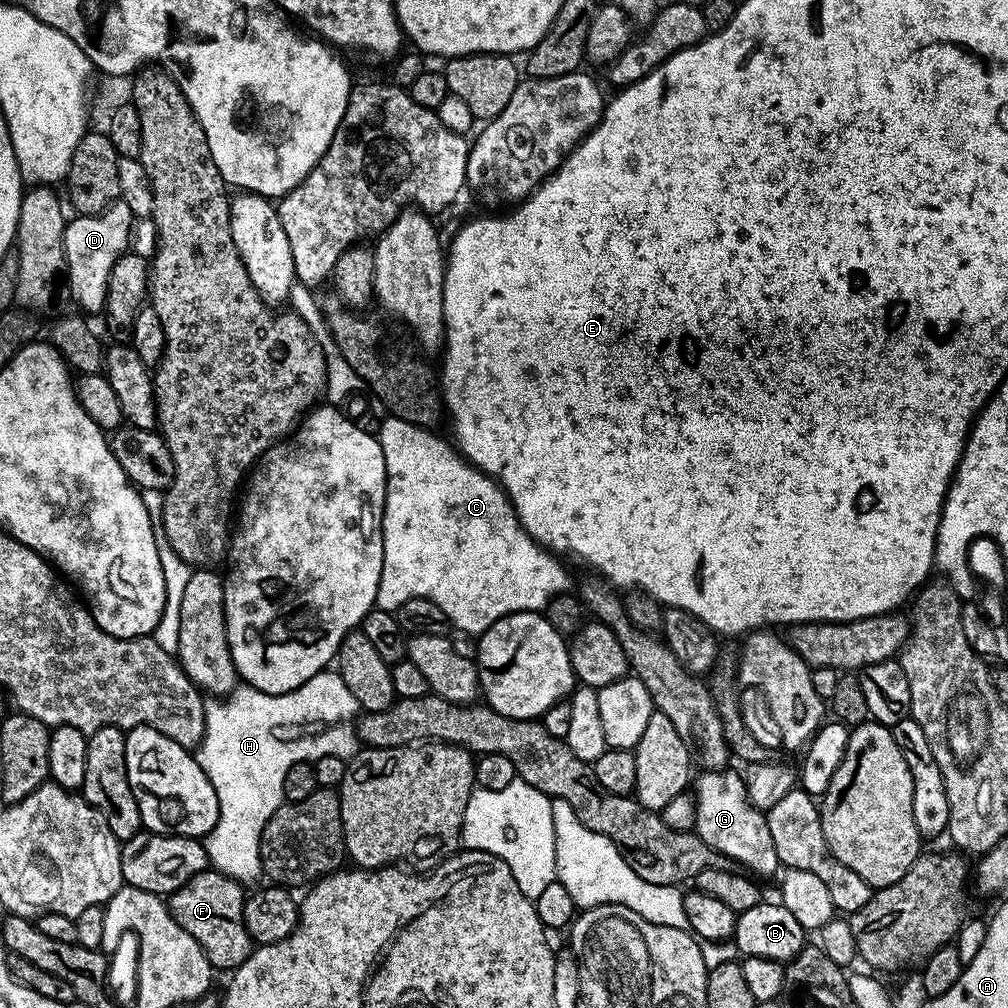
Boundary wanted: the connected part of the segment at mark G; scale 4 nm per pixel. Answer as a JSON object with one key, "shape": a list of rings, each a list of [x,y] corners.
{"shape":[[[721,770],[719,772],[701,771],[694,780],[694,795],[696,799],[696,826],[695,833],[702,838],[702,842],[706,842],[706,846],[710,846],[713,852],[721,852],[725,861],[732,862],[737,860],[753,877],[777,875],[776,868],[781,867],[778,858],[778,850],[774,850],[774,838],[770,838],[770,826],[768,825],[768,817],[759,808],[755,808],[748,800],[746,794],[746,786],[744,785],[744,777],[739,771]]]}

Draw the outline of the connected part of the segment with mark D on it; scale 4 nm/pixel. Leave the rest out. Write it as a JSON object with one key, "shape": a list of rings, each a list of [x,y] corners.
{"shape":[[[115,200],[103,208],[97,216],[73,215],[64,226],[64,262],[66,280],[72,296],[85,308],[83,311],[103,313],[110,270],[114,262],[129,251],[134,217],[124,200]]]}

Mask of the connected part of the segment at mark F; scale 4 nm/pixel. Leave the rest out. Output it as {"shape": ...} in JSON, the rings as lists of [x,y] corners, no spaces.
{"shape":[[[205,870],[194,874],[194,878],[190,878],[190,882],[186,882],[177,892],[171,893],[167,897],[166,903],[174,922],[178,922],[178,926],[182,926],[182,930],[186,930],[186,934],[190,934],[190,938],[194,938],[198,942],[198,946],[202,946],[202,950],[208,961],[212,963],[213,969],[238,969],[254,951],[254,942],[246,930],[246,922],[244,921],[244,901],[246,899],[244,888],[245,885],[239,880],[215,870]]]}

